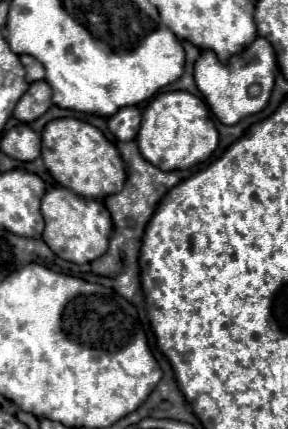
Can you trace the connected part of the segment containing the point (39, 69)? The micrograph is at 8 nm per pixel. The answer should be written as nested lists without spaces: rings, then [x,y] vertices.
[[[20,53],[19,57],[22,65],[26,67],[26,80],[28,83],[39,80],[46,81],[46,69],[44,69],[44,65],[38,59],[34,59],[32,55],[26,55],[26,53]]]

